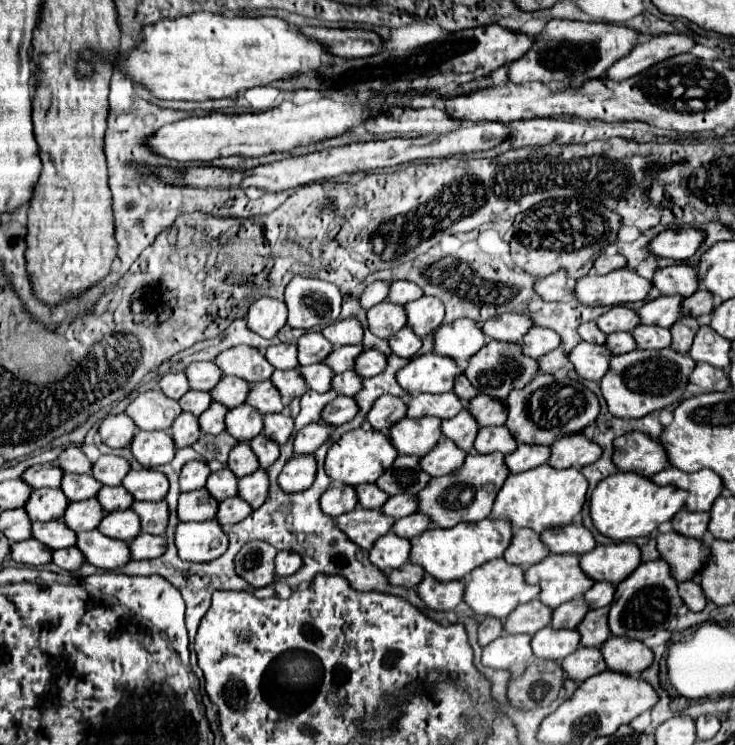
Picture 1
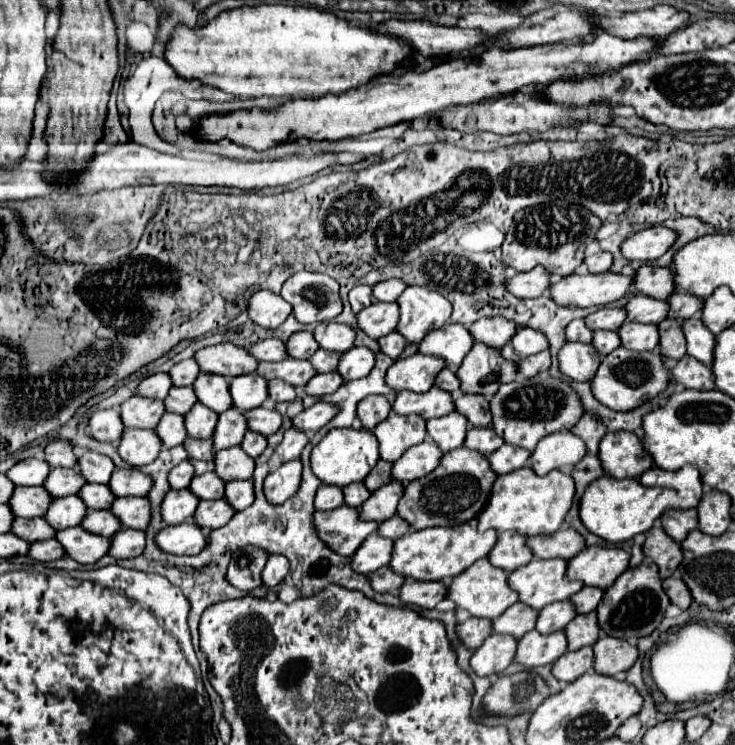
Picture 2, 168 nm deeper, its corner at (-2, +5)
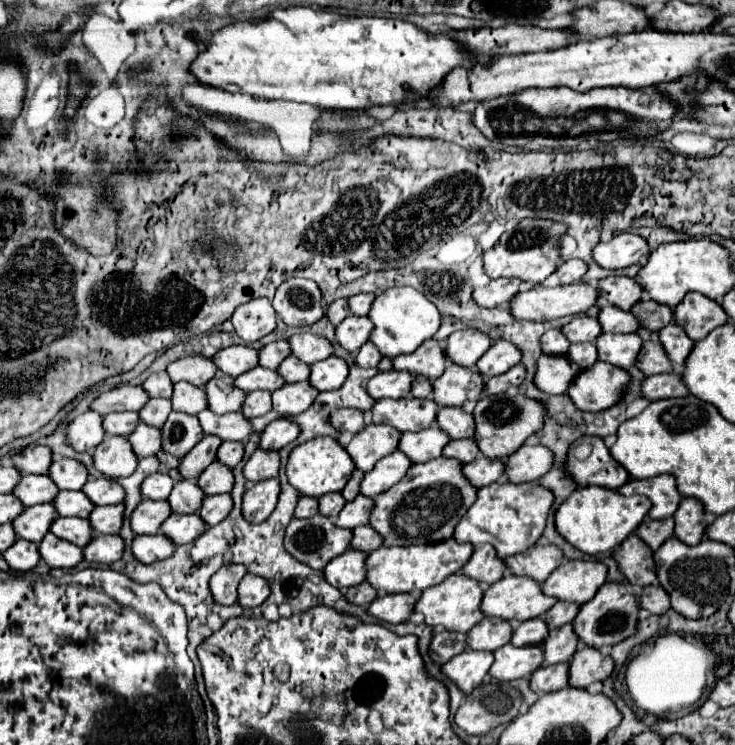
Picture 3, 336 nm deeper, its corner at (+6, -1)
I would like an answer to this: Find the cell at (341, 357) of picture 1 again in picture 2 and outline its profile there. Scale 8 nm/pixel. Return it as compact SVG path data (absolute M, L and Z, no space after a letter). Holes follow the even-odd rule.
M320 348L320 350L314 354L314 358L310 358L310 362L312 362L312 366L314 366L318 372L334 372L334 370L338 370L340 358L342 358L342 354Z

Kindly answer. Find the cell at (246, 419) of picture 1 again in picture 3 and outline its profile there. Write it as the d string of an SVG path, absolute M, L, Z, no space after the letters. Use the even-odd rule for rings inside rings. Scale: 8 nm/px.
M204 436L178 464L178 472L184 480L196 480L206 468L208 464L214 462L214 452L218 450L218 444L222 440L218 440L216 436Z

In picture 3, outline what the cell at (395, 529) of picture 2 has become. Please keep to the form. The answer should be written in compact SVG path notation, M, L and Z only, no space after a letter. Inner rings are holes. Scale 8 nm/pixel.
M358 526L358 528L352 530L350 548L368 554L368 552L380 548L380 546L382 546L382 536L378 536L378 532L374 532L374 528L370 528L370 526Z

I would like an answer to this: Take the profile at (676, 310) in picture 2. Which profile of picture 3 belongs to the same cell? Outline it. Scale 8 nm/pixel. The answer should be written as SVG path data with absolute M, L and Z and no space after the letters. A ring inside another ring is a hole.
M642 298L638 300L630 312L636 316L638 324L642 328L648 328L652 332L658 332L658 328L664 328L672 322L672 308L666 308L662 304L654 304L654 300Z

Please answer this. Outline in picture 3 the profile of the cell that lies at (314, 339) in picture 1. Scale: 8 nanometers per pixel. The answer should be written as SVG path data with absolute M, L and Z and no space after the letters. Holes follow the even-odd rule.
M278 340L278 342L272 342L264 348L260 348L258 352L258 366L262 368L268 368L268 370L276 370L278 364L290 356L290 346L286 344L286 340Z

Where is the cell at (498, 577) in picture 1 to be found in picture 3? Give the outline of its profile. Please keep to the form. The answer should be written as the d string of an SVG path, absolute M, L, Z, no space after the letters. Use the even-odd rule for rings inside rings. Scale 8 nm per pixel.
M460 572L448 576L446 582L426 588L420 598L416 600L414 612L424 614L424 624L426 626L444 626L450 632L462 632L466 634L472 626L476 626L484 616L478 612L478 604L482 600L482 588L478 582L474 582L468 576L462 576Z

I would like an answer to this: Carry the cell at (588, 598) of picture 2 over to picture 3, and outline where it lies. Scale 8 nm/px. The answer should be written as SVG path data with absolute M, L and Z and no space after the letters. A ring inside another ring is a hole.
M556 602L546 614L544 614L544 622L548 624L548 628L558 628L562 624L568 624L574 620L574 616L578 614L578 608L576 604L570 604L570 602Z

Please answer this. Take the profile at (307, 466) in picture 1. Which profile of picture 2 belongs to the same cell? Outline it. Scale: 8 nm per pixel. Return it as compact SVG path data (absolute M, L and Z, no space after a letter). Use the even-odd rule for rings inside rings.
M290 460L284 462L278 470L268 474L264 482L264 494L272 504L282 504L298 492L300 482L302 482L302 462Z

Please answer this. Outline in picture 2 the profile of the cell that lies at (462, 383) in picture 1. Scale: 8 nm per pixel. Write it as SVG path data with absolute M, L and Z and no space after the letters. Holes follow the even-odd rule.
M446 366L446 368L438 374L436 386L442 388L442 390L448 390L448 392L456 392L456 390L460 390L460 382L458 382L458 378L456 378L454 368Z

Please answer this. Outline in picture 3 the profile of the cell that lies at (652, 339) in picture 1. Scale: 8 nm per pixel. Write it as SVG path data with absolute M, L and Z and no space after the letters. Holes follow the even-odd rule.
M600 334L596 338L598 360L618 368L630 368L638 356L642 340L638 334Z

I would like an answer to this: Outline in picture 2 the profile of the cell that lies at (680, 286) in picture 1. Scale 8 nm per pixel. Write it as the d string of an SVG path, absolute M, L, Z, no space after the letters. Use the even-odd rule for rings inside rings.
M642 266L642 268L638 268L638 272L634 276L634 284L642 294L648 294L658 300L668 300L676 292L672 268Z

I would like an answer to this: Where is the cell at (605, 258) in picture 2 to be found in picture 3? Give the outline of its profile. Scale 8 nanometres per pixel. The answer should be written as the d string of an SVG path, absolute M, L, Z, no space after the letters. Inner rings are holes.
M566 260L556 268L556 274L560 276L560 284L572 284L578 282L586 270L588 266L582 260Z

